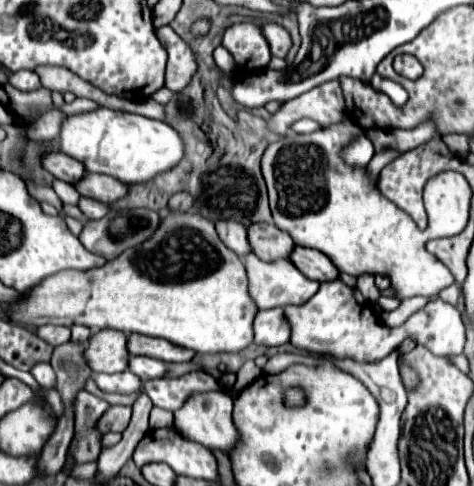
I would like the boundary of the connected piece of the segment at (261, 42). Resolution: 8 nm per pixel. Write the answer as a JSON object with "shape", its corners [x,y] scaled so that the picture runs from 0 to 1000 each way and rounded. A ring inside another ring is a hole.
{"shape":[[[532,45],[494,49],[477,62],[468,95],[494,115],[498,148],[506,144],[557,144],[570,128],[570,99],[549,66],[549,53]]]}

